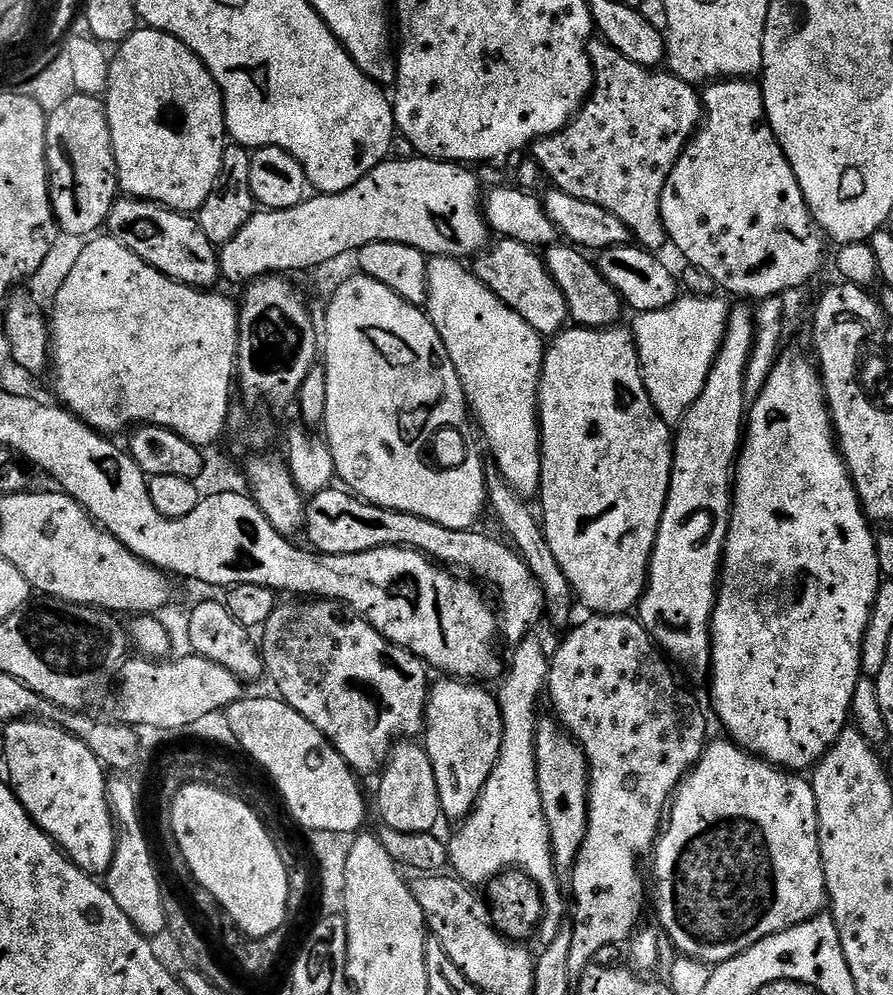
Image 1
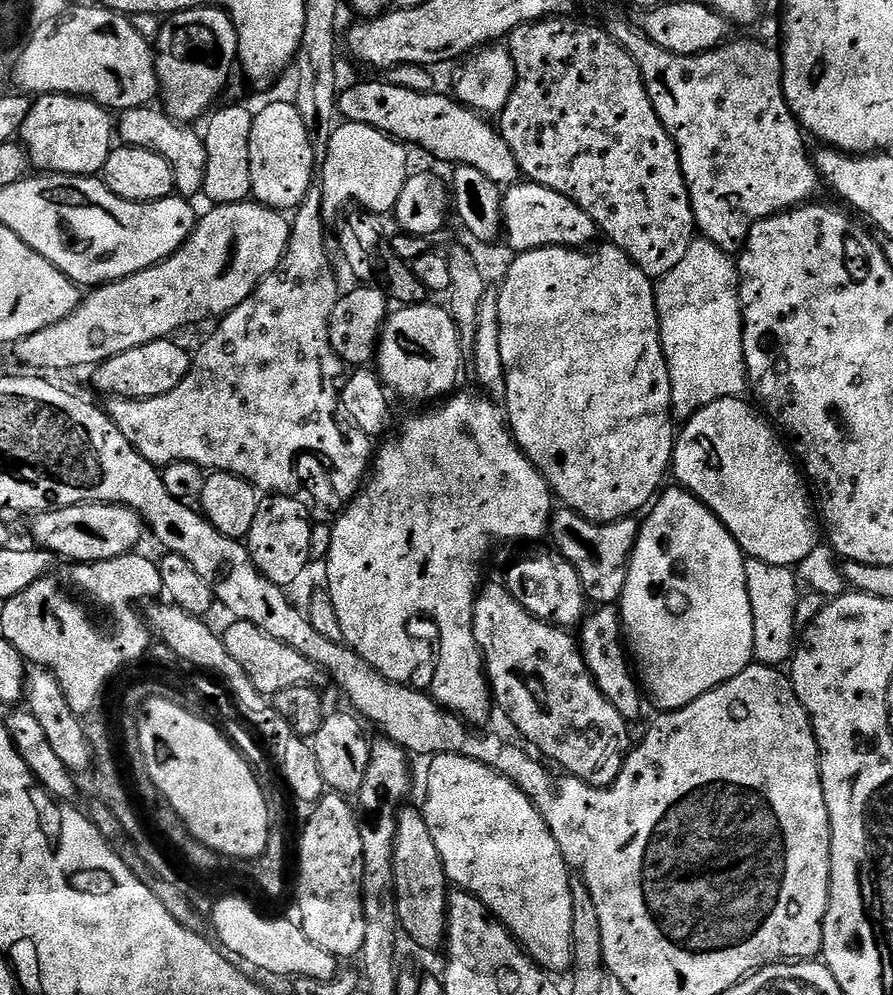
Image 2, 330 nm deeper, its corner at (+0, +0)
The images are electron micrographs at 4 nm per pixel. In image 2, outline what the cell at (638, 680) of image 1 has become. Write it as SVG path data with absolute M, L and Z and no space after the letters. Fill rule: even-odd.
M604 606L591 616L592 613L583 621L579 629L579 632L581 631L580 636L578 635L579 651L584 658L589 675L595 680L607 701L626 721L633 722L640 714L642 694L635 677L630 676L632 670L626 659L625 649L622 647L622 625L619 615L611 607ZM624 656L626 661L624 661Z

